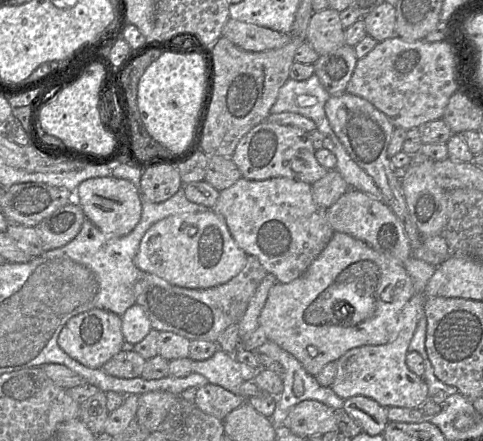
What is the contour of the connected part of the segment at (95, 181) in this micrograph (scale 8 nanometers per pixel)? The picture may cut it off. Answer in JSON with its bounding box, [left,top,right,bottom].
[74,177,142,237]

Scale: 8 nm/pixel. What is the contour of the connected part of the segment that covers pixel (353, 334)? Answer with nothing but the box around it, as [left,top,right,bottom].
[258,232,414,376]

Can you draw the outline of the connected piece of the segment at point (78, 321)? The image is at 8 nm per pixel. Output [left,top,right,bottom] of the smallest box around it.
[59,309,124,369]

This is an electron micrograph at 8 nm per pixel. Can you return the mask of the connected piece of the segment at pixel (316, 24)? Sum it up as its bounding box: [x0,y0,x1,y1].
[307,7,345,55]

